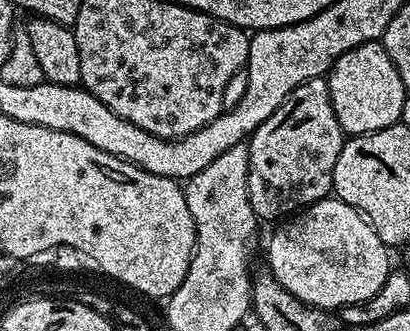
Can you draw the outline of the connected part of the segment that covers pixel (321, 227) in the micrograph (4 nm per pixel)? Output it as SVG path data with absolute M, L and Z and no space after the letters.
M330 197L310 203L278 227L267 247L268 270L288 292L305 304L321 310L337 311L337 308L347 305L366 304L377 292L384 290L389 275L389 249L379 240L370 223L342 199Z

